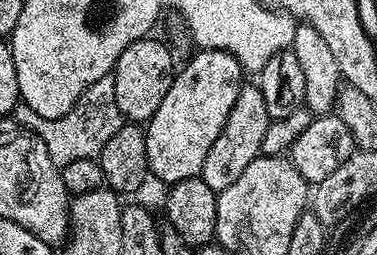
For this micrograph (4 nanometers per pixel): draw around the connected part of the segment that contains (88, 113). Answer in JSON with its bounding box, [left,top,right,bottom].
[16,75,123,166]

